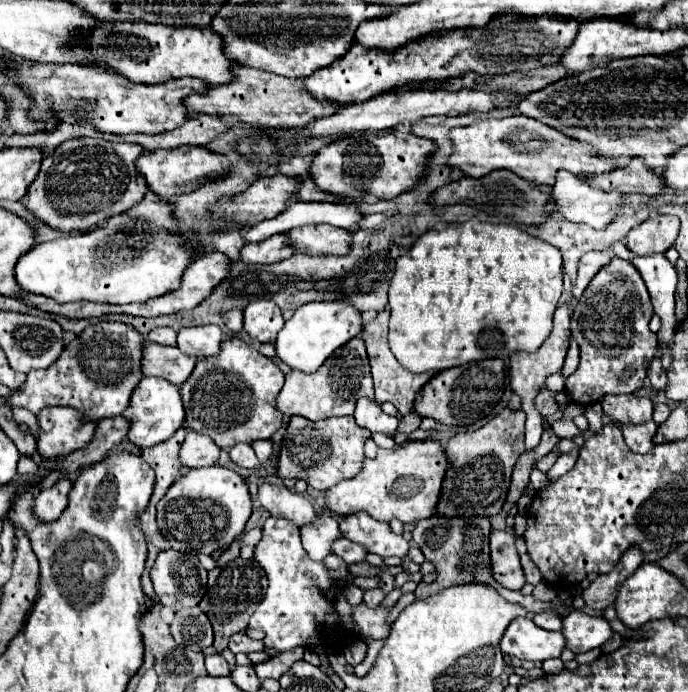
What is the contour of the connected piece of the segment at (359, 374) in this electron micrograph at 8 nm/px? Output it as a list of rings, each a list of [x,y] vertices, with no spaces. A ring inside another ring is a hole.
[[[352,338],[346,346],[338,348],[334,356],[322,364],[318,372],[294,372],[290,370],[286,374],[284,388],[276,396],[276,408],[284,416],[304,416],[308,420],[324,420],[328,416],[352,416],[354,404],[360,396],[366,396],[374,400],[374,388],[372,388],[372,376],[370,376],[370,364],[366,356],[366,346],[362,338]]]

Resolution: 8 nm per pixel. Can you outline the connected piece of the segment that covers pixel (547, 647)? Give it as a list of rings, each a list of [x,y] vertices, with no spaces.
[[[516,618],[506,628],[500,648],[504,654],[520,660],[544,662],[548,658],[558,658],[564,644],[562,632],[548,632],[538,628],[530,618]]]

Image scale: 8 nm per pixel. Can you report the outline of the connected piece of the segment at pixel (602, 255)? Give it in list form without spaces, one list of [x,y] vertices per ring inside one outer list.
[[[612,250],[588,252],[588,254],[584,254],[584,256],[580,258],[580,262],[578,262],[578,278],[576,278],[574,286],[572,286],[572,298],[574,298],[574,300],[578,300],[578,298],[582,296],[582,292],[586,290],[586,286],[588,286],[588,282],[590,282],[590,278],[592,278],[604,264],[608,264],[612,258],[614,258]]]

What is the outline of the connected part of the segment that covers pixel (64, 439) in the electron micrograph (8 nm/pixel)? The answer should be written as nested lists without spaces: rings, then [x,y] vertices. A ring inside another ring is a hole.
[[[44,408],[38,412],[38,442],[36,450],[42,458],[66,456],[84,448],[94,438],[96,420],[82,420],[72,408]]]

